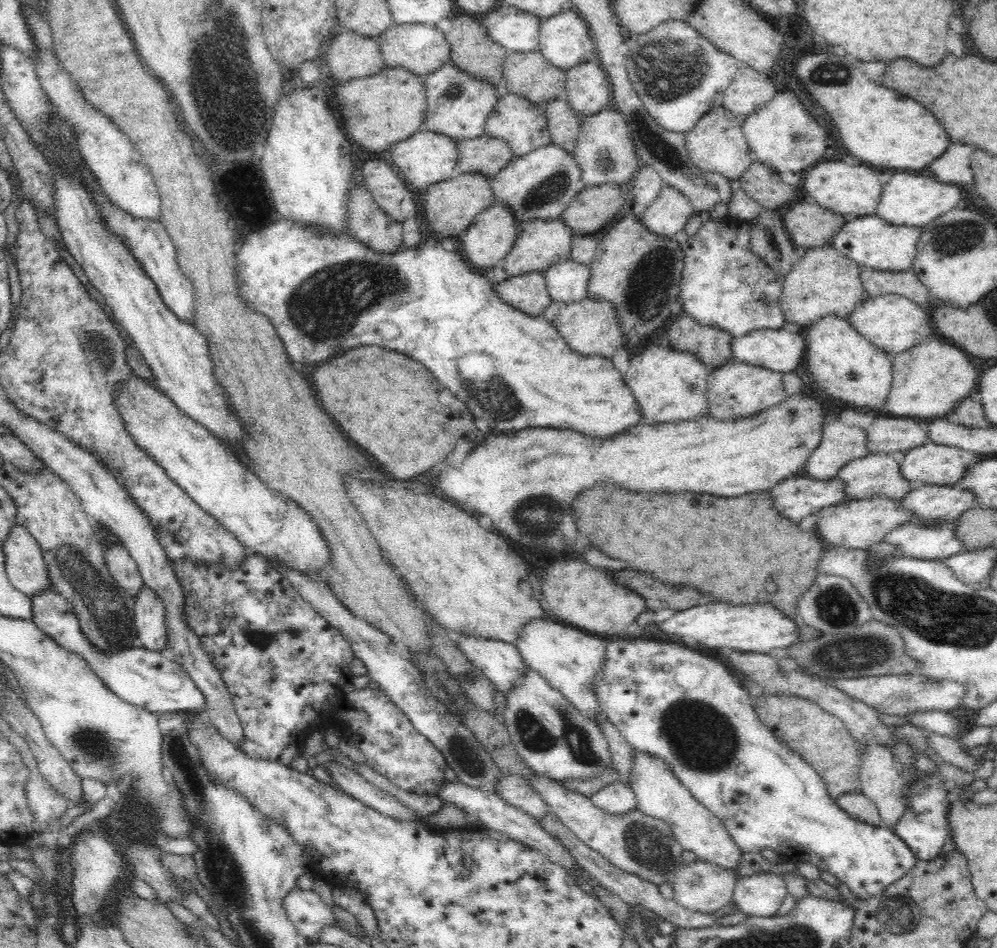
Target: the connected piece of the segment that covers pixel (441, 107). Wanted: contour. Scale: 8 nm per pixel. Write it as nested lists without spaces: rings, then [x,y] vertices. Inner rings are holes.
[[[451,60],[442,64],[438,70],[426,74],[424,83],[428,108],[421,130],[431,130],[460,140],[485,134],[484,123],[489,112],[492,112],[502,92],[505,92],[503,87],[495,86],[481,78],[474,78],[458,68]]]

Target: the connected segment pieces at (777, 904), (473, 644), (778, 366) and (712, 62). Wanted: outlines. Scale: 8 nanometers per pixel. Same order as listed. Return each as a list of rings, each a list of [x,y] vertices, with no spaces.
[[[775,873],[738,876],[732,902],[738,911],[750,917],[772,917],[778,914],[787,894],[786,881]]]
[[[456,633],[459,649],[488,678],[493,686],[493,692],[499,690],[506,697],[506,694],[516,686],[518,678],[524,674],[527,666],[517,646],[493,638],[488,640],[473,634]]]
[[[761,329],[739,338],[733,338],[731,360],[780,372],[800,372],[805,360],[805,338],[803,332],[792,334],[780,329]]]
[[[666,20],[646,34],[632,34],[631,36],[630,40],[626,40],[630,50],[625,57],[629,81],[640,97],[644,109],[662,128],[685,134],[696,126],[698,120],[710,108],[721,106],[724,91],[730,86],[732,76],[740,68],[741,63],[738,59],[718,50],[685,20]]]

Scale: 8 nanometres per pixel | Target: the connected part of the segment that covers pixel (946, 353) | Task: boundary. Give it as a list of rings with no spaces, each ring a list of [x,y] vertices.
[[[934,337],[892,357],[892,382],[879,414],[933,420],[951,410],[978,384],[976,368],[955,344]]]

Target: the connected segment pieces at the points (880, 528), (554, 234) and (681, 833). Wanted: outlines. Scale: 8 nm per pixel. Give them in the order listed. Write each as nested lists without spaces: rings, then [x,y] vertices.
[[[872,496],[862,500],[851,500],[838,506],[829,506],[821,511],[815,512],[816,530],[824,545],[841,546],[846,550],[869,549],[882,541],[888,532],[908,522],[913,512],[899,507],[898,500],[892,500],[885,496]]]
[[[528,220],[520,222],[517,226],[518,236],[510,252],[503,258],[501,265],[508,277],[520,276],[534,270],[545,271],[551,265],[560,264],[568,260],[571,253],[573,232],[561,221],[554,220]]]
[[[634,749],[631,788],[637,801],[637,810],[668,823],[683,850],[694,852],[699,862],[719,864],[734,873],[743,854],[742,850],[735,846],[720,819],[692,797],[661,758]]]

